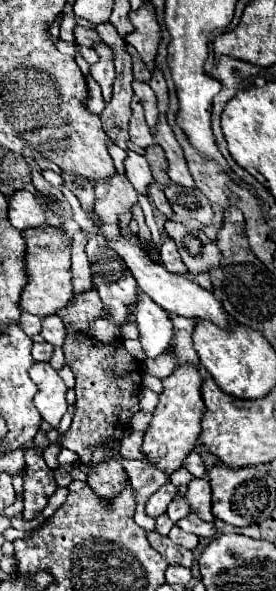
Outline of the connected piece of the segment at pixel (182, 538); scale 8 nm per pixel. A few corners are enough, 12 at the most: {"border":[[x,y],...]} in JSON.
{"border":[[181,528],[171,530],[171,540],[193,550],[199,544],[195,534]]}

